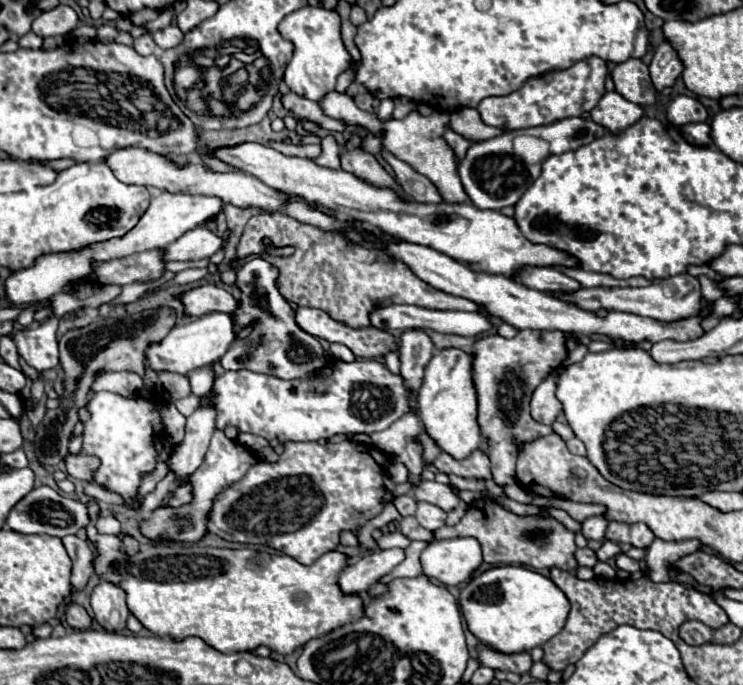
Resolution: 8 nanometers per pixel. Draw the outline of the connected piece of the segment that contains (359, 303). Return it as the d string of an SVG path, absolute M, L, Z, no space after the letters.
M259 213L259 215L251 217L245 231L243 231L241 243L237 247L237 257L245 257L245 255L251 255L251 253L263 251L267 247L267 245L263 245L263 237L269 237L271 245L275 245L275 247L283 247L283 245L293 245L295 247L295 253L291 257L267 257L267 255L263 255L263 259L267 259L269 263L273 263L281 271L277 283L279 283L279 289L281 289L283 297L289 303L297 305L297 307L323 309L331 319L335 319L339 323L345 323L353 329L369 327L369 313L371 313L371 309L375 309L375 305L405 303L405 305L419 305L419 307L425 307L425 309L451 309L451 311L481 311L483 309L481 305L475 305L475 301L467 301L463 297L455 297L455 295L443 293L443 291L427 285L403 261L391 259L379 247L367 249L363 245L347 241L339 233L327 233L327 231L321 231L313 225L303 225L303 223L283 215L283 213Z

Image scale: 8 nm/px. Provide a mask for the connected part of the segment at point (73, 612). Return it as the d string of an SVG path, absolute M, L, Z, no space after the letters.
M71 605L67 609L67 623L75 629L89 629L91 627L91 617L81 605Z

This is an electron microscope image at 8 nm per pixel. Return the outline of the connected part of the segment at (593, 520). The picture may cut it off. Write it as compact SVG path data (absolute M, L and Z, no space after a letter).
M587 517L581 523L581 533L585 535L585 539L601 541L605 537L605 529L607 529L607 519L605 517Z

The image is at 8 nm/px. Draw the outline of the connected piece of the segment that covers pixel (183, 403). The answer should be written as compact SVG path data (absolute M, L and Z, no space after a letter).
M195 395L183 397L183 399L175 401L175 407L179 409L179 413L183 413L183 415L191 415L191 413L199 407L199 397L195 397Z

